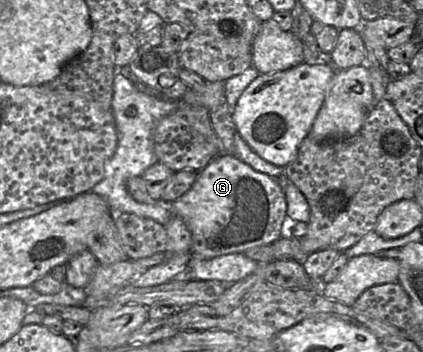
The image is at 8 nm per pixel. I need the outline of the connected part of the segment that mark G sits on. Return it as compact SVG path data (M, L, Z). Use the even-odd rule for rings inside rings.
M221 153L198 172L192 187L168 204L172 216L181 218L192 235L192 257L209 259L232 253L243 253L249 248L268 245L282 237L286 220L285 191L278 180L254 170L233 154Z

